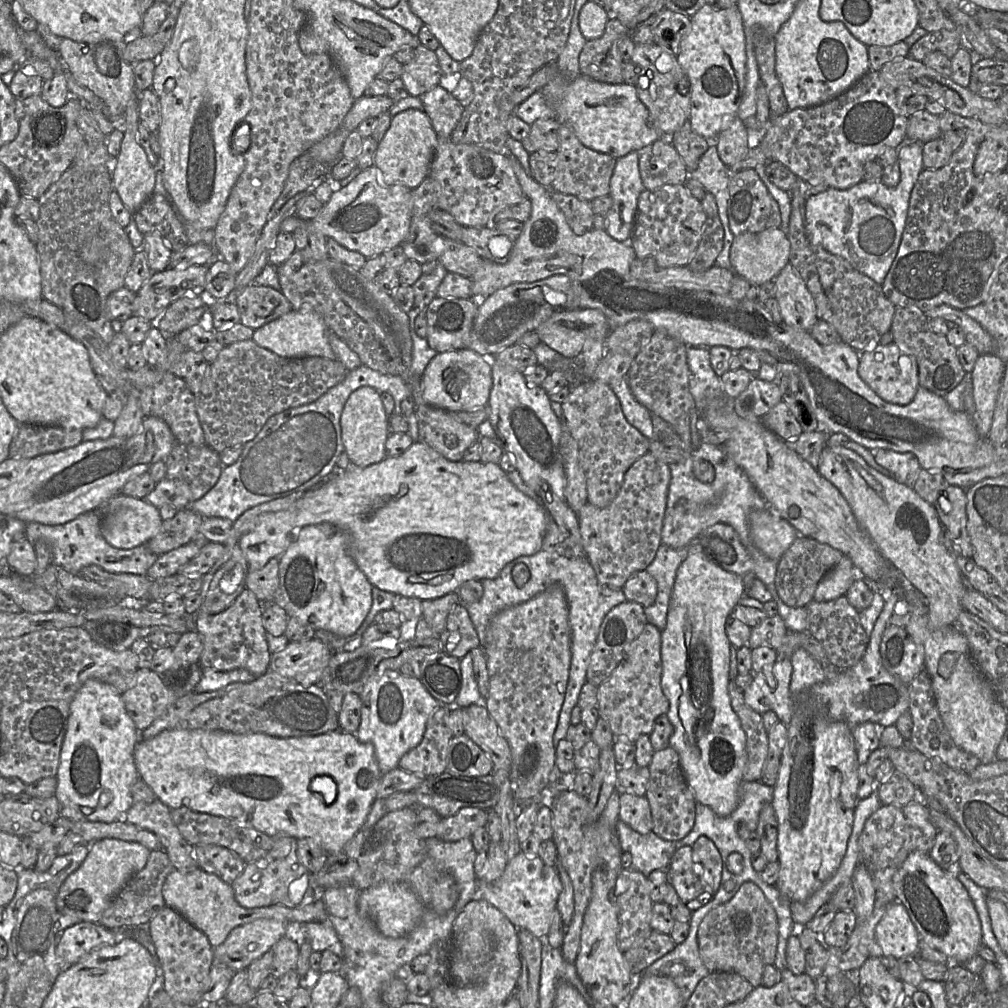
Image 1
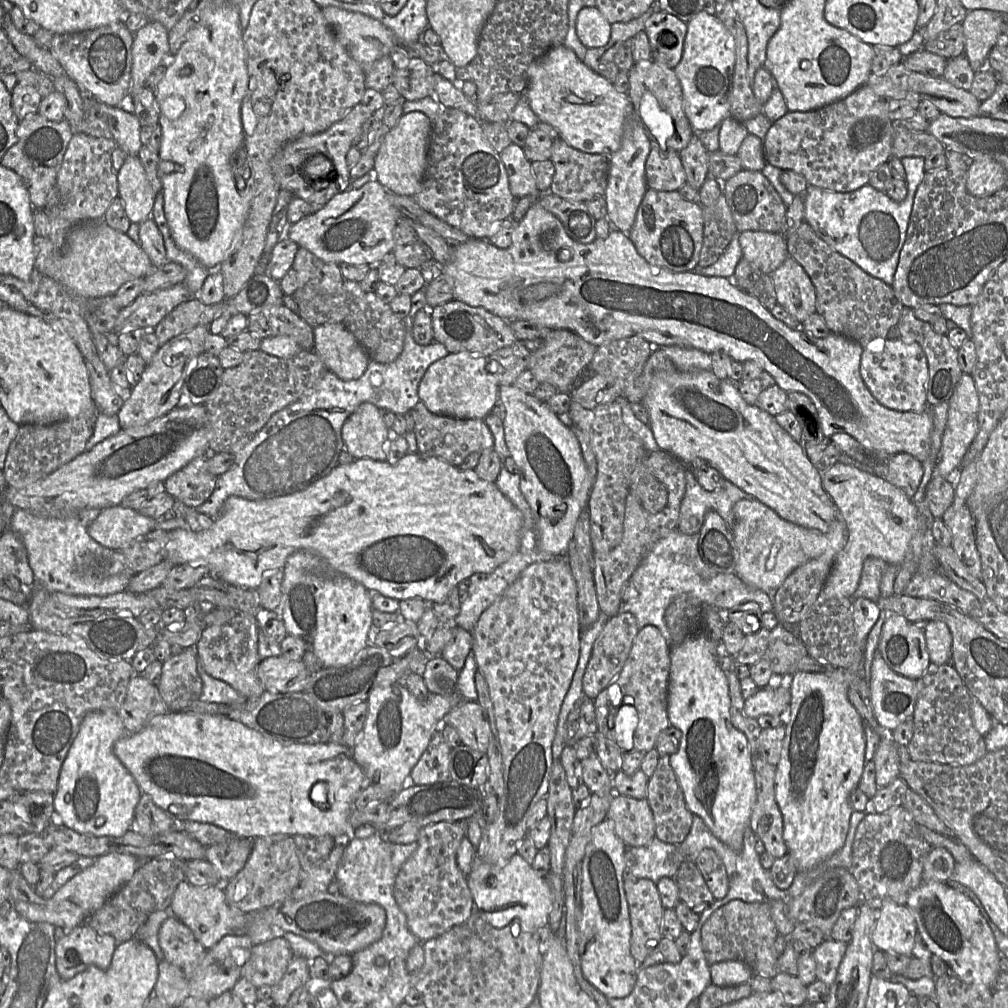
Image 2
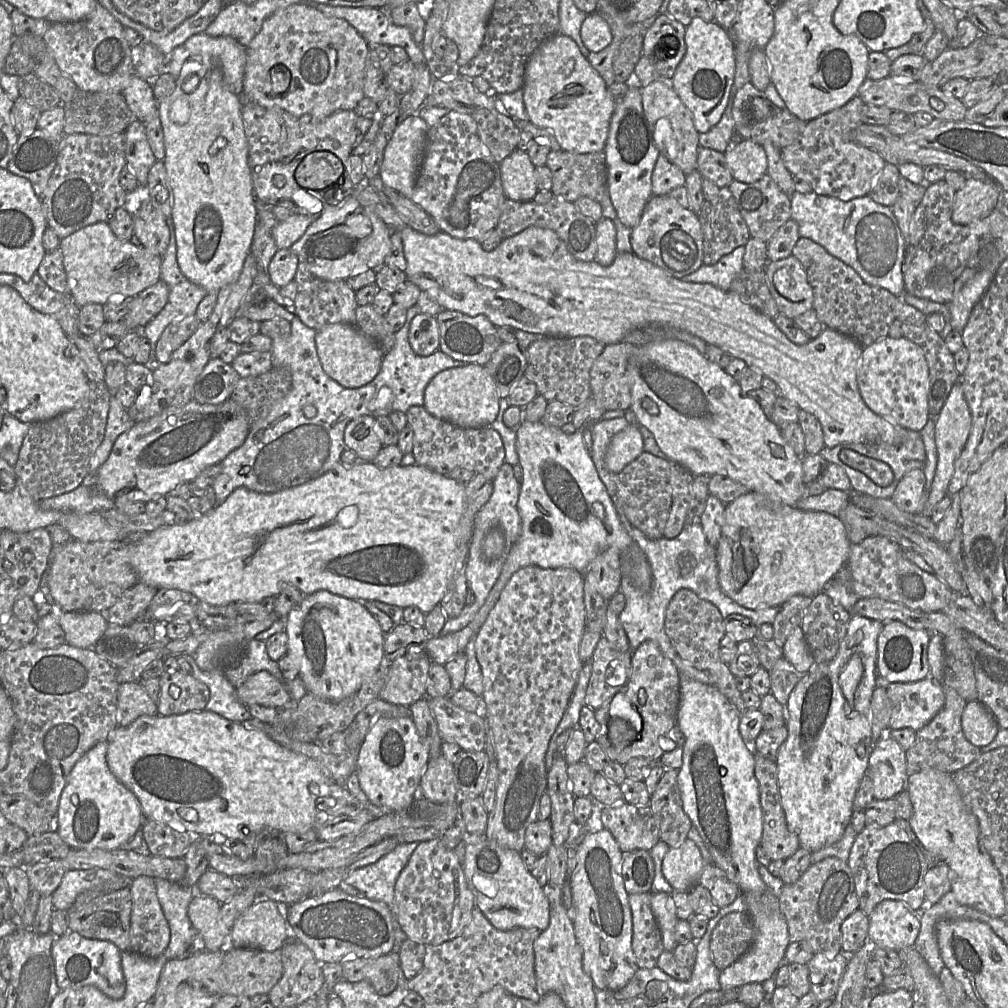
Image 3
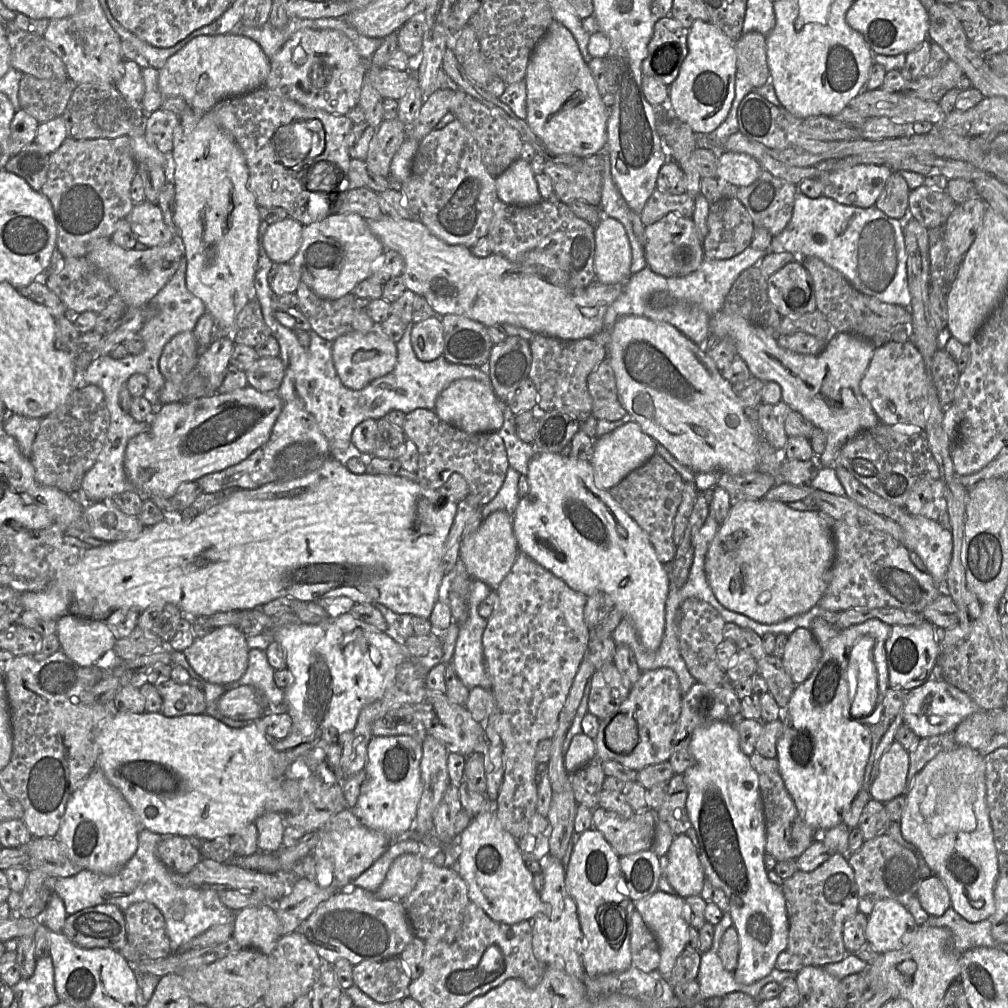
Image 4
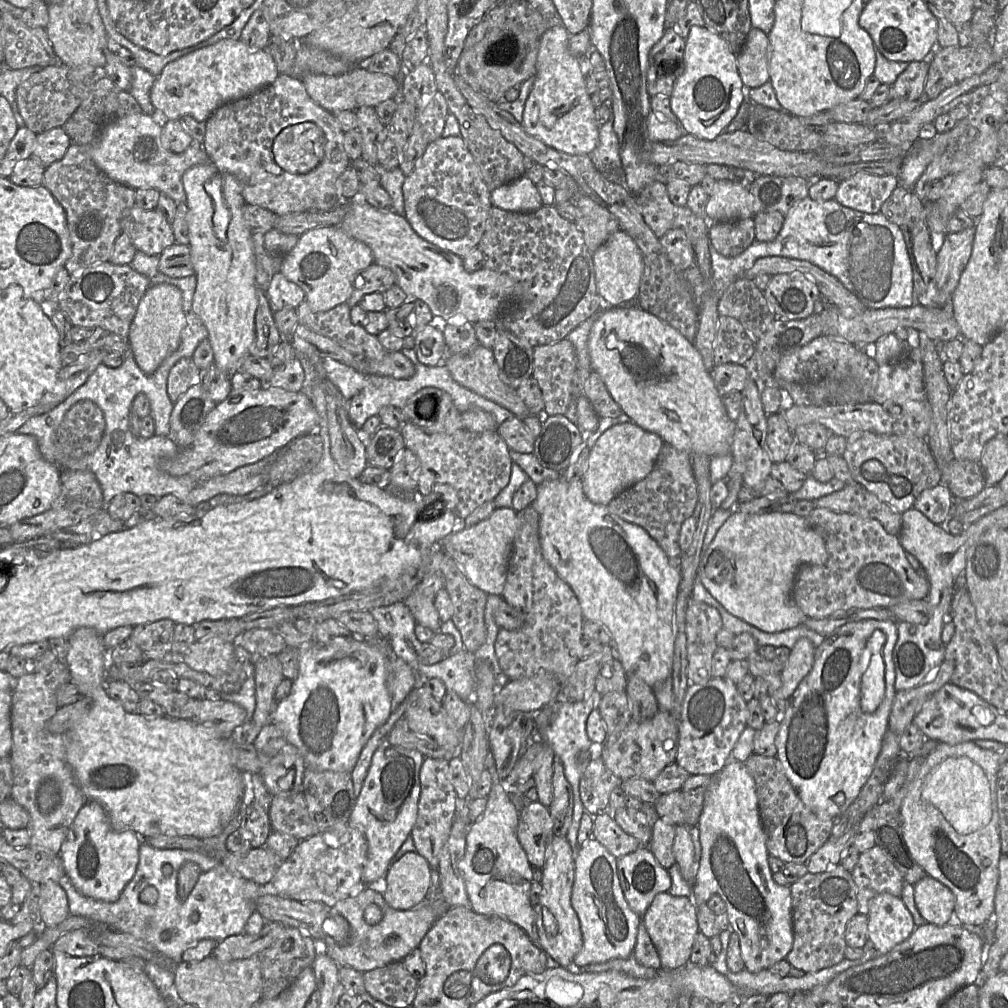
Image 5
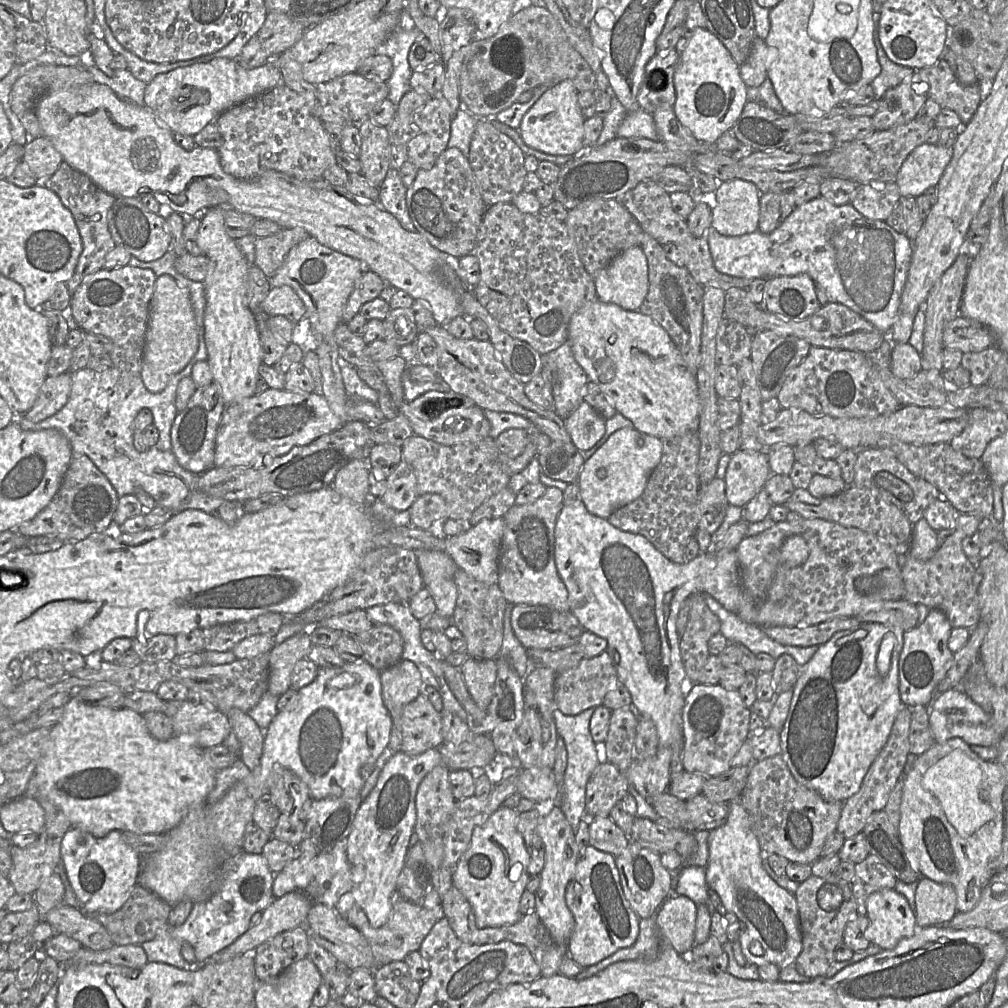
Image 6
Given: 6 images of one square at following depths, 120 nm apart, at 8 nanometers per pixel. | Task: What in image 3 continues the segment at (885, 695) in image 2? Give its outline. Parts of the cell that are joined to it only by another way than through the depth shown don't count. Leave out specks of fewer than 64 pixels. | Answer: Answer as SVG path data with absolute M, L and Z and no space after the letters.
M931 677L917 682L886 683L892 714L889 729L911 728L918 731L943 708L944 687Z

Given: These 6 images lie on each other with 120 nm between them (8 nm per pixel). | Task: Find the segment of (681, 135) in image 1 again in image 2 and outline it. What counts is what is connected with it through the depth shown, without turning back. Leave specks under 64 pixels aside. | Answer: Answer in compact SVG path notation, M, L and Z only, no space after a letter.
M694 133L688 145L678 154L686 174L686 183L699 192L708 177L708 151Z

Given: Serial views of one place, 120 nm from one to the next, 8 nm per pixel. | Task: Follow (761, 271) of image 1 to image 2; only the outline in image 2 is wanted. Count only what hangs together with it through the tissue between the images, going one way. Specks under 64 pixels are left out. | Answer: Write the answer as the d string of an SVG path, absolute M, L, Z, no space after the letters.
M745 231L738 235L742 258L770 275L789 256L786 238L780 232Z

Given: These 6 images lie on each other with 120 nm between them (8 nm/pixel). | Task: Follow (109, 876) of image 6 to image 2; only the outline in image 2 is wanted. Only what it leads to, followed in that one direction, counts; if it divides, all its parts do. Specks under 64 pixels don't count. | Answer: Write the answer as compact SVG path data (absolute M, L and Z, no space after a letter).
M87 713L62 765L54 807L62 824L79 833L121 836L132 828L142 790L114 754L115 742L127 732L118 713Z

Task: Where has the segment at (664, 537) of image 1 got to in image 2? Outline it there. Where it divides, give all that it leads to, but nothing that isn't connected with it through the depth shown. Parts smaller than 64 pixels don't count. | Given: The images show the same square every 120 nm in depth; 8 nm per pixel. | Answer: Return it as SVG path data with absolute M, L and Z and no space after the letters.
M688 467L685 476L686 491L681 502L676 530L688 535L697 534L705 515L711 510L716 511L732 530L735 503L752 496L725 478L718 489L708 491L697 482Z

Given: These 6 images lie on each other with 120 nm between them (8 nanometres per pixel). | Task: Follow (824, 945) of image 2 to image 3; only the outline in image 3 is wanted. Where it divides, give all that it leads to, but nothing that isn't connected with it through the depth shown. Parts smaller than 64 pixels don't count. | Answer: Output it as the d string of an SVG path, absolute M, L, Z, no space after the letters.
M841 951L833 958L828 958L821 952L815 953L807 962L810 991L815 994L819 1002L834 999L846 970L847 961L848 955Z

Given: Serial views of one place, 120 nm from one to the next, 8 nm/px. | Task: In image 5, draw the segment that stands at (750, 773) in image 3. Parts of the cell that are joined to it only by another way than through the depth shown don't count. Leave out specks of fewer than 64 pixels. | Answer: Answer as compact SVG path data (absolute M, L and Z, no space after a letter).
M730 755L723 769L717 774L709 776L711 776L711 780L705 792L703 809L697 823L701 857L693 884L693 902L695 905L707 904L707 901L714 894L718 894L723 899L732 932L739 938L744 969L751 973L757 973L785 959L792 948L791 891L789 886L779 885L772 879L755 782L745 763Z

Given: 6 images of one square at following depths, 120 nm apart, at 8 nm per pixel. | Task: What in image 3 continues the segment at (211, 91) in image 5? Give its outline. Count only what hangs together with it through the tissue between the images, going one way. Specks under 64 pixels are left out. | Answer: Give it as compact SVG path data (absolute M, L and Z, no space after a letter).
M199 33L194 34L184 43L176 47L171 52L171 57L166 56L166 65L163 73L170 73L175 79L176 86L176 80L185 62L197 61L201 65L206 65L207 62L217 62L222 69L224 82L228 89L237 95L241 95L243 91L246 59L246 47L238 43L235 39L230 37L212 37L205 33Z

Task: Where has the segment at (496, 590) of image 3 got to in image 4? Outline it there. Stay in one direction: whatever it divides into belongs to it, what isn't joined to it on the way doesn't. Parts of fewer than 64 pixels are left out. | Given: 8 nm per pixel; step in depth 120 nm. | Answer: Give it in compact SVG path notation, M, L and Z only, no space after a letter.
M537 453L529 461L526 477L529 491L520 498L513 514L513 531L519 552L586 597L597 592L608 595L622 618L632 622L642 645L649 651L656 651L665 630L669 575L667 567L659 561L647 533L625 513L609 491L596 487L589 460L561 453Z

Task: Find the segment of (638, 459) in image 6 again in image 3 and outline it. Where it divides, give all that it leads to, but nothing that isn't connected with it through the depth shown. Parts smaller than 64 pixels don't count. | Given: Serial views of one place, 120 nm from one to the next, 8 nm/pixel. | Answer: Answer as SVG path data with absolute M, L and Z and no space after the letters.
M629 424L612 437L604 458L605 467L611 473L619 474L643 451L643 437L637 424Z

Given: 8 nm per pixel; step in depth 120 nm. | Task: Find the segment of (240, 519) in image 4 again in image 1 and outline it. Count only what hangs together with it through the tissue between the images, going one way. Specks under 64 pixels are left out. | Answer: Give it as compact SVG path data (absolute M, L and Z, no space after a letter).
M418 440L414 441L400 456L386 456L382 461L365 467L356 466L352 463L347 469L335 467L327 481L306 491L304 496L293 503L288 509L260 516L260 522L255 528L243 534L238 540L238 545L248 564L248 571L262 568L271 558L277 558L279 560L295 537L296 531L300 528L324 522L334 525L348 535L350 554L372 586L393 594L426 600L457 592L459 586L467 580L494 579L499 575L500 571L514 559L537 553L542 547L542 541L547 527L547 516L544 507L540 503L523 494L512 484L507 473L501 469L499 464L484 463L482 461L450 461L427 444Z

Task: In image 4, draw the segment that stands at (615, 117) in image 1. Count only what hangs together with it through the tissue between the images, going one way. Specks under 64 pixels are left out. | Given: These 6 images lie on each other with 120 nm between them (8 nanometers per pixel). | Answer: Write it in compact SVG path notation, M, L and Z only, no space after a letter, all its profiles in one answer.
M553 21L534 48L526 76L526 121L536 136L557 153L586 158L607 147L607 111L603 97L572 33Z

